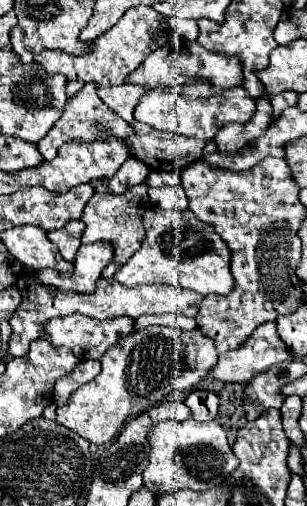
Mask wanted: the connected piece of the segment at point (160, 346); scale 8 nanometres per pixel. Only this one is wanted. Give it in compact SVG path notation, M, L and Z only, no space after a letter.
M149 326L121 336L101 358L101 374L75 390L69 402L57 408L57 424L77 432L91 444L105 444L127 422L127 418L155 406L165 396L181 388L197 388L217 364L213 342L199 330L177 330L169 326Z

